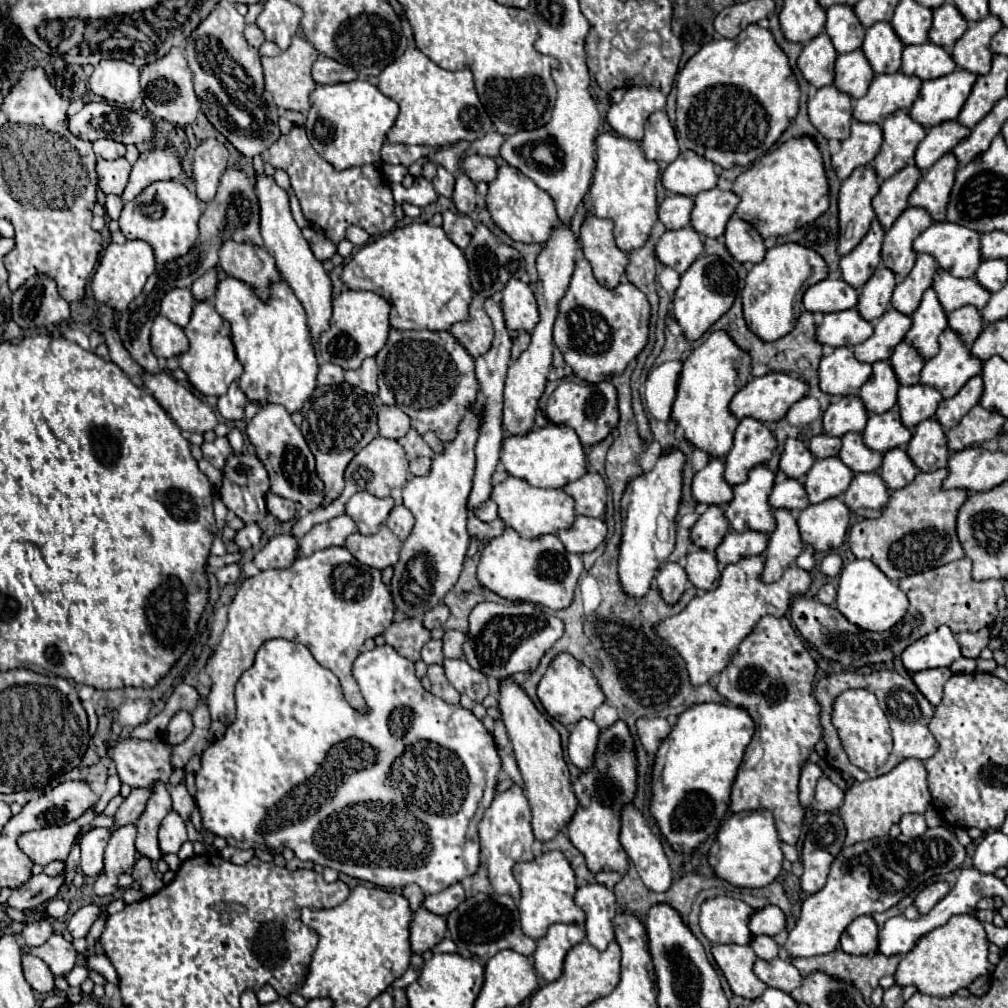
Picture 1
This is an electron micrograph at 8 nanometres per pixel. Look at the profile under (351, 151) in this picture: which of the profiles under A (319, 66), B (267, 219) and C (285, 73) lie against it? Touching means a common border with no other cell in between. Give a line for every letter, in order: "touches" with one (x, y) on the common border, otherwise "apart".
A: touches (336, 82)
B: apart
C: touches (310, 98)

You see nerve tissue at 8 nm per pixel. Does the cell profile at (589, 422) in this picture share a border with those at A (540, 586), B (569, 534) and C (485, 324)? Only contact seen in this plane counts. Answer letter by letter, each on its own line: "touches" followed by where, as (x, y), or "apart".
A: apart
B: apart
C: apart

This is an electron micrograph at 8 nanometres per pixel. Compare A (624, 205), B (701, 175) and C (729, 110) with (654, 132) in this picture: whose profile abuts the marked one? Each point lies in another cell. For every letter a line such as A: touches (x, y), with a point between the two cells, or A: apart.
A: touches (645, 155)
B: touches (675, 159)
C: touches (677, 135)

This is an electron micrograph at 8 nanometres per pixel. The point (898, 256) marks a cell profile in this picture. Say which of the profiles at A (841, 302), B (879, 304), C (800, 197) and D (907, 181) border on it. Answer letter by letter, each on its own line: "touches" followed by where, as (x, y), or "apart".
A: apart
B: touches (890, 269)
C: apart
D: touches (896, 218)

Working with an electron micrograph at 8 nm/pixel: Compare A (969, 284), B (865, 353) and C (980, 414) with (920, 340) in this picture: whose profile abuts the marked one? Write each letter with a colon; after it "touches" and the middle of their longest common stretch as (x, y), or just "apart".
A: touches (939, 299)
B: touches (910, 328)
C: apart

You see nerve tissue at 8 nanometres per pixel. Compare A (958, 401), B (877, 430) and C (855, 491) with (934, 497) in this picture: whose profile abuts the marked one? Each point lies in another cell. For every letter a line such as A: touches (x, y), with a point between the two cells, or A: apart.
A: apart
B: apart
C: touches (882, 510)

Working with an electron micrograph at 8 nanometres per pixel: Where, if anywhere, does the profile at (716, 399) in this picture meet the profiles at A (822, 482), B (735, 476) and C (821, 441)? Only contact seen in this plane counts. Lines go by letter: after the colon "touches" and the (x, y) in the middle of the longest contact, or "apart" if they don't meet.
A: apart
B: touches (733, 439)
C: apart

